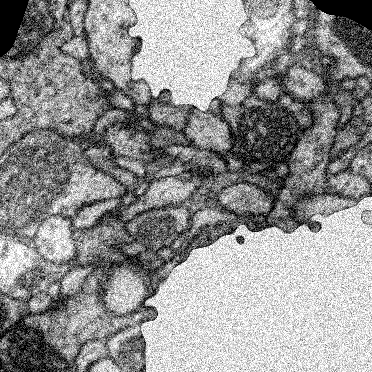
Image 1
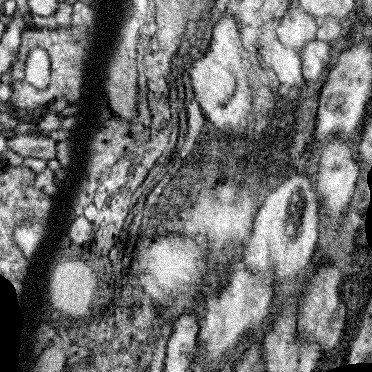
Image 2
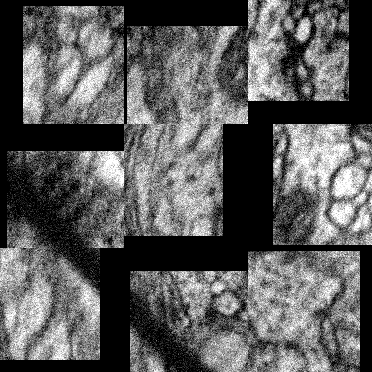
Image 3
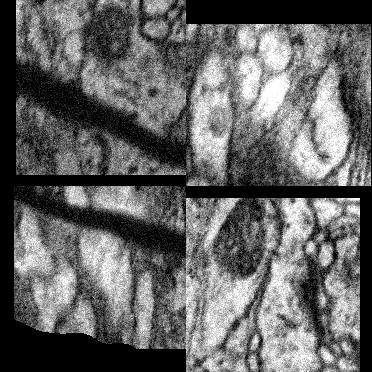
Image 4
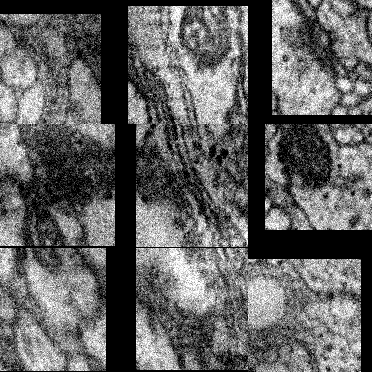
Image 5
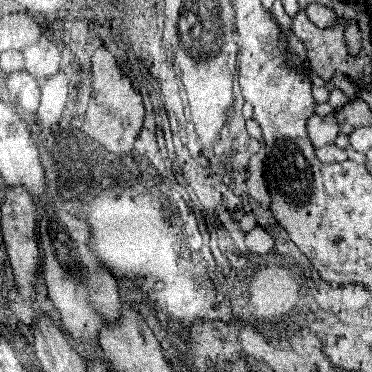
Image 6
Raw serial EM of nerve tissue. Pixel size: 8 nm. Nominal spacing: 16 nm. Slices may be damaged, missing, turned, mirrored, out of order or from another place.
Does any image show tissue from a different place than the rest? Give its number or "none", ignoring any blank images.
1

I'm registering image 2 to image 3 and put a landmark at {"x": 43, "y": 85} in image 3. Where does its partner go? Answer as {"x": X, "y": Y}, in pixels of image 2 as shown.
{"x": 333, "y": 75}

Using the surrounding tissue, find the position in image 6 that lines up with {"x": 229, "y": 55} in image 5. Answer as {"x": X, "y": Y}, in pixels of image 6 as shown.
{"x": 225, "y": 50}

